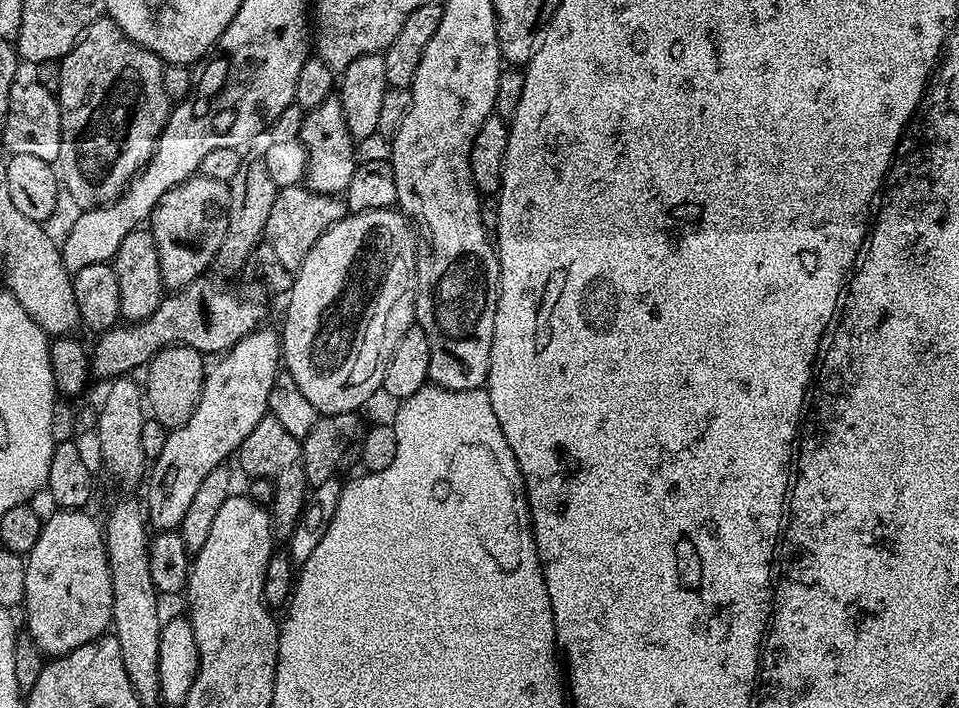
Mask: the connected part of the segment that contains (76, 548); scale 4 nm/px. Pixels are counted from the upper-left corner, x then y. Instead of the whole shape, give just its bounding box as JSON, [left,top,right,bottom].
[22,510,114,658]

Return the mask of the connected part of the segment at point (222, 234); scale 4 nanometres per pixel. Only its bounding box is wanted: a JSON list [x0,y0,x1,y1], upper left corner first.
[150,174,228,290]

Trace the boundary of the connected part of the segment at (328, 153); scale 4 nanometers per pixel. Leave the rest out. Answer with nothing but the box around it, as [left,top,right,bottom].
[299,98,358,196]

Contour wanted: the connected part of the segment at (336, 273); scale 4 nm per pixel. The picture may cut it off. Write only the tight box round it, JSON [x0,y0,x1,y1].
[282,207,418,416]

